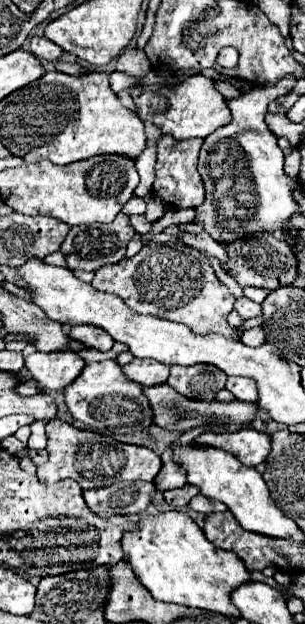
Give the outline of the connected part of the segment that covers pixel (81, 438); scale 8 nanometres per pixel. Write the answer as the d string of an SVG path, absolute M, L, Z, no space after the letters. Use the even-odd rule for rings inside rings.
M58 418L46 424L46 436L48 436L46 450L50 458L44 466L38 466L38 480L42 484L54 484L58 480L72 478L82 486L82 490L90 490L90 488L112 486L118 480L152 482L162 468L160 456L146 446L122 444L122 442L116 442L114 438L96 434L96 432L78 430Z

